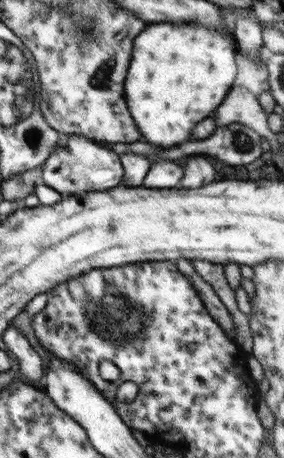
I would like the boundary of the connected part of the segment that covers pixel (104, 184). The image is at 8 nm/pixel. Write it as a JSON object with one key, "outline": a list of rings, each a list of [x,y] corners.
{"outline":[[[60,134],[55,149],[41,166],[42,182],[54,188],[64,197],[77,193],[108,191],[123,182],[123,164],[120,155],[102,142],[95,142],[80,135]]]}

